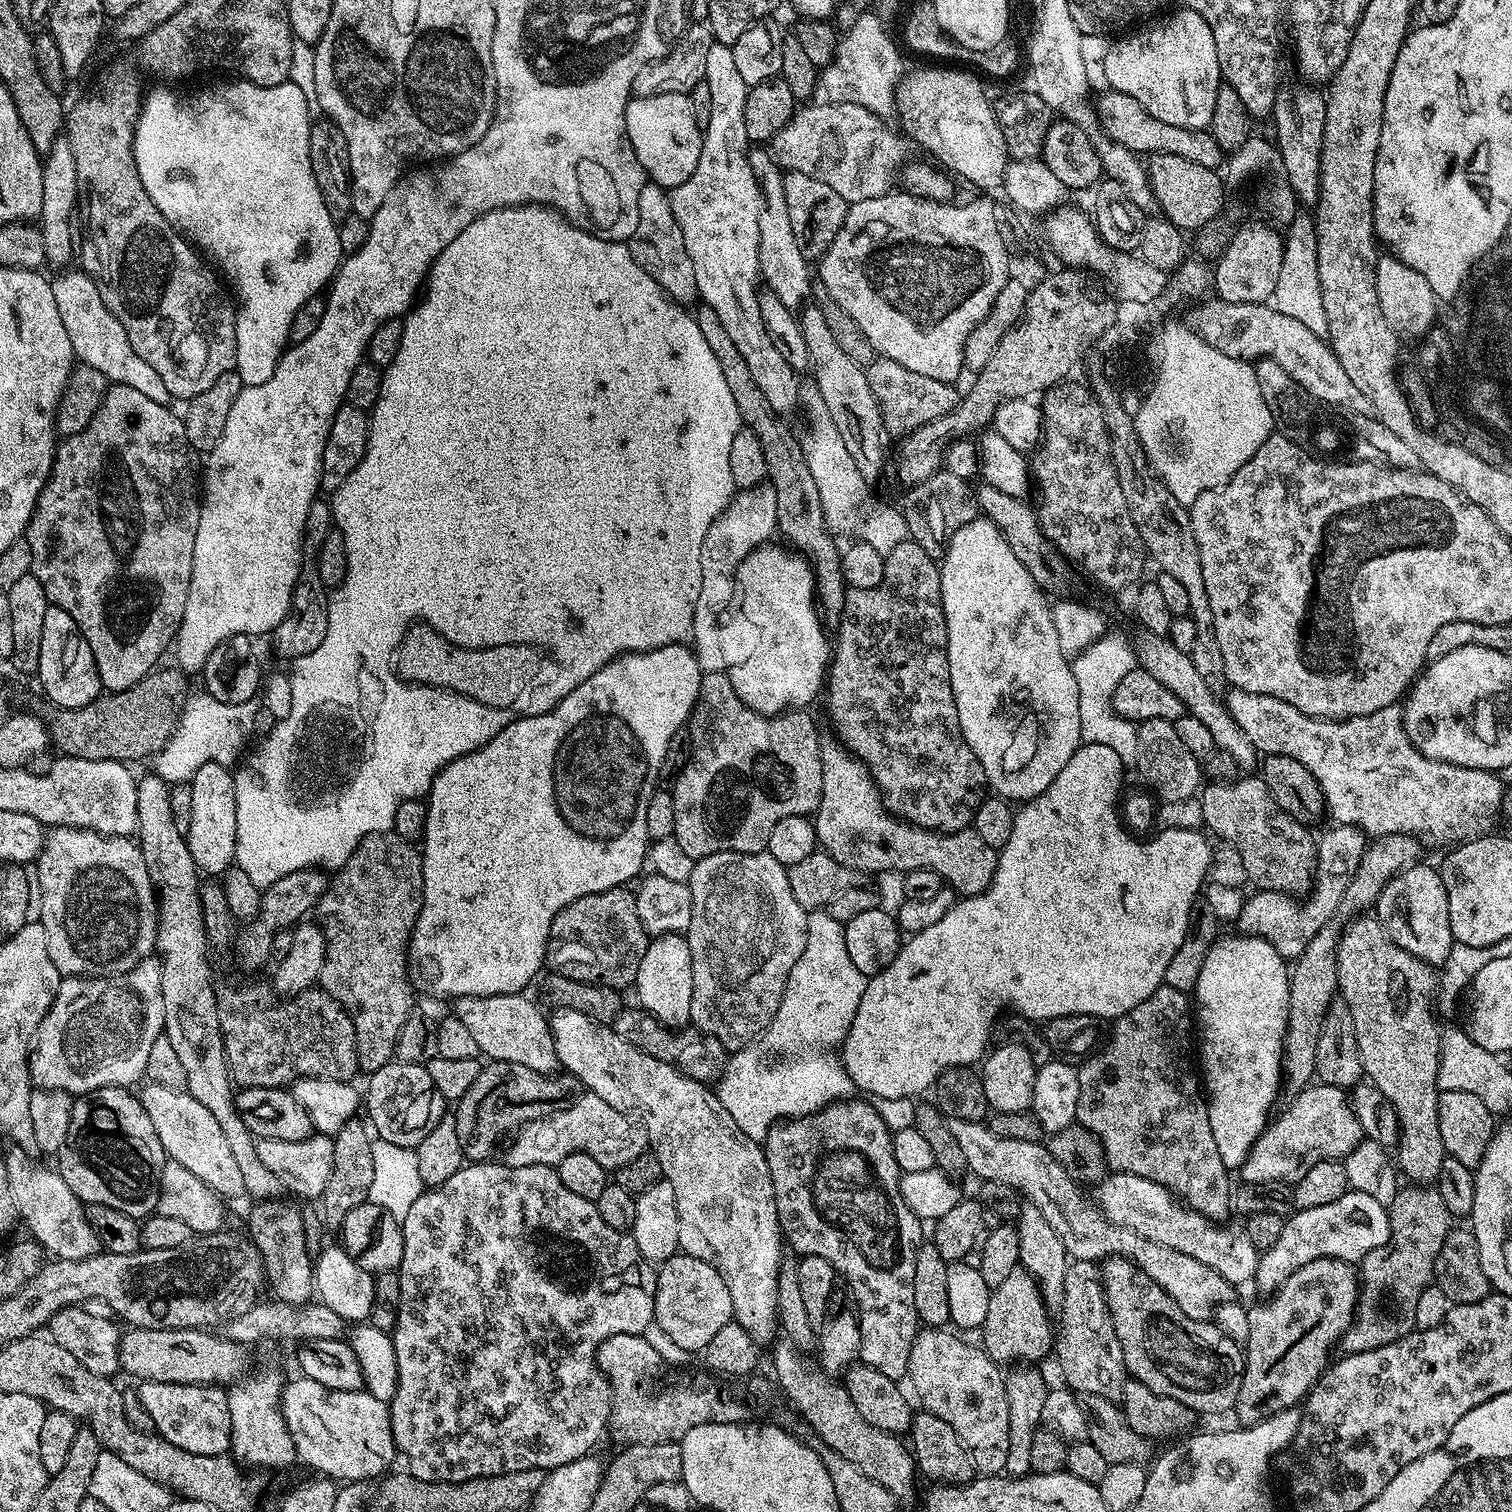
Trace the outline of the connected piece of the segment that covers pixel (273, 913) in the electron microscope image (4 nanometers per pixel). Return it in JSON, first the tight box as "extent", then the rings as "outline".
{"extent":[234,867,330,968],"outline":[[[319,867],[294,870],[294,874],[286,874],[286,878],[278,878],[269,888],[263,889],[261,906],[257,916],[247,921],[239,929],[238,939],[234,948],[240,951],[240,964],[244,968],[260,968],[264,963],[269,963],[272,955],[272,939],[278,930],[292,928],[305,919],[308,911],[319,905],[324,892],[329,886],[330,880],[323,876]]]}

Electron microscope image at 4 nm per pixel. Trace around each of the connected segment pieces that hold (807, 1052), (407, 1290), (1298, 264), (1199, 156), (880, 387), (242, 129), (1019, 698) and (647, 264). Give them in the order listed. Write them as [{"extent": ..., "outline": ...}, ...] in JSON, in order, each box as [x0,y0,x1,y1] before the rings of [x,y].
[{"extent":[714,910,869,1142],"outline":[[[827,910],[809,911],[806,950],[802,950],[802,958],[798,958],[798,962],[794,962],[794,970],[790,970],[790,978],[774,1018],[747,1048],[737,1048],[729,1055],[724,1073],[714,1084],[717,1098],[722,1106],[726,1106],[730,1118],[738,1122],[738,1130],[742,1130],[746,1138],[762,1142],[774,1124],[821,1112],[826,1105],[847,1100],[853,1095],[854,1085],[850,1074],[846,1074],[838,1049],[854,1022],[854,1014],[858,1014],[858,1002],[862,1002],[868,981],[869,977],[864,976],[862,970],[850,962],[850,954],[846,954],[844,925],[830,918]]]},{"extent":[390,1152,657,1484],"outline":[[[581,1152],[566,1154],[562,1165],[564,1180],[556,1173],[559,1171],[551,1164],[511,1168],[510,1165],[503,1162],[497,1162],[497,1164],[490,1163],[465,1163],[463,1168],[459,1168],[454,1174],[450,1174],[450,1178],[446,1178],[446,1182],[442,1182],[437,1188],[425,1190],[418,1198],[418,1202],[414,1202],[414,1206],[410,1206],[410,1214],[406,1214],[406,1218],[402,1221],[404,1249],[402,1250],[402,1262],[398,1269],[400,1273],[400,1301],[398,1302],[396,1327],[390,1333],[392,1345],[394,1346],[394,1354],[398,1362],[398,1382],[394,1390],[394,1398],[390,1402],[390,1426],[392,1427],[392,1437],[396,1443],[397,1453],[401,1457],[405,1456],[408,1459],[407,1475],[418,1478],[422,1482],[461,1484],[467,1480],[477,1480],[478,1478],[497,1476],[498,1474],[510,1474],[518,1470],[534,1470],[535,1468],[551,1470],[558,1466],[566,1466],[570,1462],[580,1460],[584,1456],[589,1455],[593,1451],[592,1447],[603,1438],[604,1428],[606,1432],[612,1419],[612,1388],[608,1384],[607,1376],[601,1372],[600,1367],[596,1364],[598,1346],[603,1340],[616,1334],[634,1334],[639,1336],[647,1333],[649,1331],[647,1328],[651,1329],[654,1324],[657,1269],[638,1250],[638,1246],[631,1234],[614,1230],[614,1226],[606,1226],[606,1222],[602,1222],[602,1214],[598,1214],[595,1203],[593,1203],[602,1195],[602,1190],[606,1190],[606,1186],[610,1183],[609,1169],[604,1168],[602,1162],[598,1162],[595,1158],[590,1158],[590,1154],[582,1154]]]},{"extent":[1272,214,1327,337],"outline":[[[1304,214],[1287,225],[1283,241],[1284,250],[1278,284],[1272,297],[1273,305],[1280,313],[1302,322],[1315,336],[1327,337],[1326,310],[1323,309],[1321,283],[1318,280],[1317,240],[1313,221]]]},{"extent":[1094,91,1226,169],"outline":[[[1107,91],[1095,97],[1094,107],[1096,119],[1099,120],[1101,129],[1111,140],[1126,146],[1137,154],[1178,154],[1190,162],[1198,162],[1198,166],[1219,169],[1225,163],[1226,153],[1218,146],[1211,131],[1197,130],[1195,128],[1179,128],[1170,126],[1167,122],[1158,122],[1140,102],[1138,98],[1130,98],[1130,94]]]},{"extent":[866,358,961,437],"outline":[[[876,358],[866,368],[870,390],[874,398],[880,404],[880,414],[884,422],[884,432],[889,437],[905,435],[904,420],[912,416],[912,412],[924,412],[924,420],[933,420],[939,416],[945,416],[950,410],[954,410],[959,404],[961,393],[956,392],[955,383],[947,384],[938,382],[938,378],[926,378],[926,374],[914,374],[914,370],[906,370],[893,360]]]},{"extent":[132,78,342,388],"outline":[[[243,78],[233,79],[233,84],[216,84],[213,88],[204,88],[201,92],[192,92],[189,96],[179,96],[171,92],[171,87],[160,86],[152,93],[143,97],[140,114],[136,118],[136,129],[132,132],[132,149],[134,162],[138,170],[138,178],[150,194],[150,202],[166,218],[171,228],[175,228],[185,240],[191,242],[205,257],[212,256],[211,263],[219,269],[225,277],[232,279],[236,287],[235,299],[238,301],[236,308],[236,347],[235,372],[239,374],[245,388],[262,386],[262,382],[270,379],[270,374],[278,366],[280,357],[286,351],[289,343],[288,335],[294,322],[294,314],[312,296],[319,296],[329,287],[330,281],[340,266],[342,253],[340,250],[340,229],[338,222],[330,218],[330,210],[326,210],[326,202],[322,202],[322,190],[318,190],[318,182],[314,182],[314,170],[310,170],[310,130],[314,120],[310,115],[310,101],[307,100],[302,90],[291,82],[278,86],[258,86],[250,80]]]},{"extent":[939,518,1082,802],"outline":[[[974,518],[962,526],[948,543],[942,559],[939,561],[940,581],[942,582],[942,606],[946,618],[948,631],[948,665],[950,666],[950,686],[954,690],[954,702],[958,706],[958,722],[962,726],[962,734],[974,750],[974,758],[982,762],[982,770],[988,779],[987,787],[997,796],[1003,796],[1009,802],[1027,802],[1033,800],[1058,774],[1062,774],[1062,766],[1070,762],[1073,754],[1079,750],[1082,743],[1080,719],[1078,718],[1078,682],[1074,682],[1074,674],[1070,667],[1070,660],[1058,646],[1057,631],[1054,630],[1054,621],[1051,618],[1052,604],[1047,600],[1045,589],[1036,583],[1036,579],[1018,562],[1018,554],[1010,550],[1006,538],[986,518]]]},{"extent":[627,182,697,306],"outline":[[[645,182],[638,193],[638,227],[634,229],[632,239],[627,241],[627,246],[632,251],[634,262],[638,262],[638,266],[642,266],[642,270],[646,270],[646,274],[662,286],[664,295],[685,306],[697,299],[694,262],[690,262],[690,254],[686,254],[686,241],[678,227],[678,218],[674,218],[670,195],[657,184]]]}]

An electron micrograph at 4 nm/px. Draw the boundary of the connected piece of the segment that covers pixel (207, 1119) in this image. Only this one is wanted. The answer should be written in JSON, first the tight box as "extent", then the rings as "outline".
{"extent":[138,1082,245,1198],"outline":[[[151,1082],[145,1083],[138,1095],[146,1114],[150,1114],[154,1134],[158,1134],[158,1142],[162,1142],[167,1159],[186,1166],[190,1174],[202,1178],[202,1182],[206,1182],[206,1186],[210,1186],[210,1190],[214,1190],[222,1198],[245,1195],[242,1173],[238,1171],[234,1153],[230,1151],[230,1145],[226,1143],[226,1137],[222,1135],[214,1114],[210,1114],[210,1110],[206,1110],[206,1106],[198,1102],[198,1098],[187,1091],[166,1090],[166,1086]]]}

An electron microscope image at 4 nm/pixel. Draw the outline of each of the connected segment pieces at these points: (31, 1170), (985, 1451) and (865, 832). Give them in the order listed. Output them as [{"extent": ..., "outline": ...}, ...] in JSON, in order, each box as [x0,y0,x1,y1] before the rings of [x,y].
[{"extent":[2,1146,101,1260],"outline":[[[8,1146],[2,1152],[6,1162],[6,1178],[10,1182],[10,1198],[14,1198],[16,1215],[21,1225],[28,1227],[27,1235],[40,1245],[49,1257],[57,1260],[81,1260],[101,1251],[96,1232],[88,1225],[85,1205],[66,1186],[59,1171],[34,1164],[20,1146]]]},{"extent":[907,1330,1009,1476],"outline":[[[924,1330],[917,1335],[910,1350],[907,1383],[912,1383],[916,1396],[920,1399],[919,1407],[925,1412],[942,1418],[958,1434],[962,1446],[972,1459],[972,1467],[977,1473],[995,1476],[1004,1472],[1006,1456],[1009,1453],[1009,1407],[1007,1406],[1007,1390],[1005,1388],[1005,1373],[1001,1367],[993,1363],[984,1353],[983,1347],[967,1344],[955,1336],[955,1331]]]},{"extent":[814,739,998,897],"outline":[[[821,739],[820,757],[822,758],[822,794],[814,813],[816,839],[819,847],[847,868],[853,868],[865,874],[871,872],[897,872],[903,874],[915,868],[934,870],[944,879],[945,885],[951,886],[961,897],[977,896],[990,887],[992,875],[998,866],[997,849],[986,846],[986,841],[969,826],[957,832],[932,832],[909,824],[907,820],[892,815],[884,806],[884,798],[870,774],[870,770],[855,752],[849,752],[839,739]]]}]

